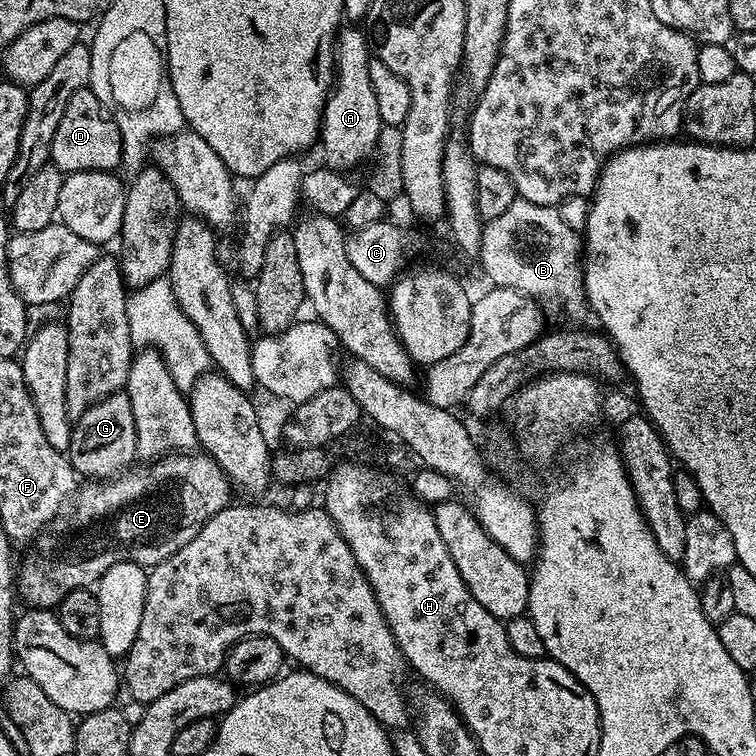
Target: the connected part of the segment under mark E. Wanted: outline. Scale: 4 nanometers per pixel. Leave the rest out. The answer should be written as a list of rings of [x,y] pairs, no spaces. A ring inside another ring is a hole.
[[[173,454],[170,456],[162,456],[160,457],[159,460],[153,460],[151,463],[149,463],[147,466],[140,466],[144,468],[136,468],[133,467],[131,470],[125,470],[120,473],[118,476],[113,476],[111,480],[106,480],[103,482],[88,482],[85,483],[85,488],[84,485],[75,493],[74,496],[74,504],[76,500],[76,509],[73,510],[72,513],[69,514],[68,517],[65,515],[63,518],[57,518],[51,523],[45,527],[44,531],[40,533],[39,536],[36,537],[35,540],[32,541],[31,544],[27,545],[26,551],[28,552],[24,556],[24,561],[21,562],[19,561],[18,564],[18,571],[15,573],[14,576],[14,588],[15,591],[18,593],[19,599],[20,596],[22,599],[25,600],[25,605],[27,605],[28,608],[47,608],[49,610],[55,609],[59,604],[62,602],[62,598],[66,598],[66,594],[70,594],[74,590],[78,590],[79,588],[92,588],[94,585],[99,582],[99,580],[102,578],[102,574],[106,574],[106,570],[110,570],[110,566],[114,566],[118,562],[134,562],[135,564],[140,564],[144,569],[146,570],[151,570],[156,567],[156,565],[160,564],[163,562],[166,558],[170,558],[170,554],[174,554],[178,550],[182,550],[182,546],[186,546],[186,542],[190,542],[190,538],[194,538],[194,534],[198,534],[198,530],[202,530],[202,526],[206,523],[207,520],[210,518],[214,518],[214,514],[218,514],[223,510],[223,508],[229,507],[233,503],[234,497],[232,497],[232,491],[234,491],[234,485],[231,480],[228,479],[228,476],[224,471],[218,466],[218,462],[214,459],[212,459],[211,456],[207,454],[199,454],[200,456],[196,456],[197,454]]]

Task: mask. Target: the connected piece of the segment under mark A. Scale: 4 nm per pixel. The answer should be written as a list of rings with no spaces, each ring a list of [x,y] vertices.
[[[344,26],[336,33],[334,49],[334,83],[324,104],[324,117],[320,120],[319,147],[322,160],[335,172],[351,173],[364,159],[376,151],[382,127],[374,88],[370,86],[370,40],[360,26]]]

